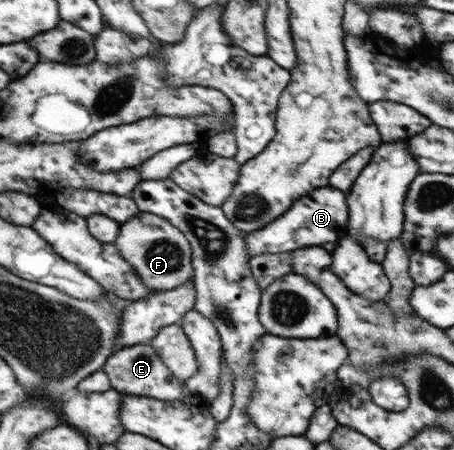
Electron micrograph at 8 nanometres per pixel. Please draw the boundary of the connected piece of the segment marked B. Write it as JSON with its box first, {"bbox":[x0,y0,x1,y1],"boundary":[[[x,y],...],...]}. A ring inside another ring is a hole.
{"bbox":[246,185,349,257],"boundary":[[[331,185],[314,189],[300,197],[293,206],[279,218],[246,235],[246,253],[257,257],[263,253],[283,253],[307,246],[321,246],[337,242],[347,236],[349,219],[347,193]]]}

